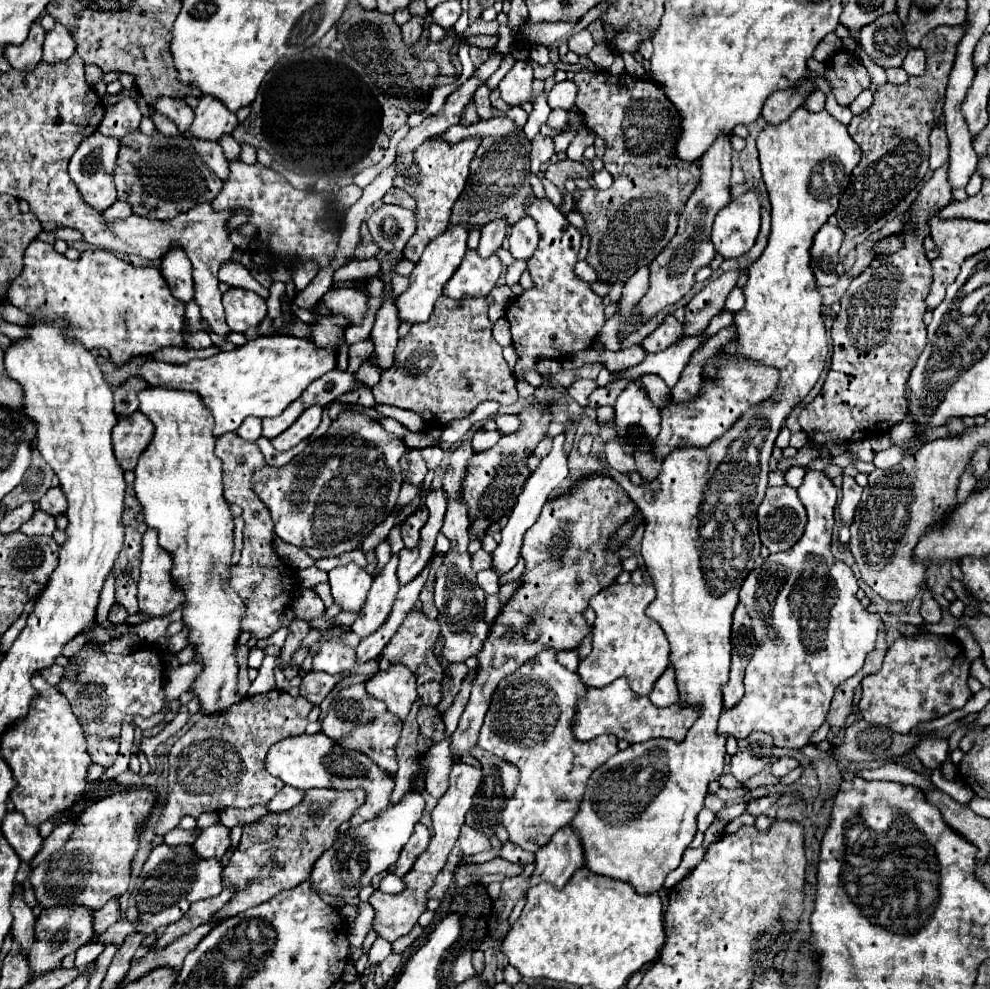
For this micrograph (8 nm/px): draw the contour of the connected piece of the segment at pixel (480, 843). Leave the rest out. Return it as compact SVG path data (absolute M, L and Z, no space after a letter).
M462 826L462 832L460 832L460 848L464 854L478 854L478 852L484 852L484 850L492 850L490 846L490 840L486 836L482 836L480 832L476 832L474 828L470 826Z

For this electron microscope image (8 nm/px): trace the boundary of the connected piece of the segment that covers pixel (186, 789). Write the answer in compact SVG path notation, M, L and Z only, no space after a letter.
M272 690L232 704L232 708L220 712L220 716L202 716L170 750L168 800L156 824L156 834L164 836L176 828L186 814L198 818L202 812L218 812L228 806L266 806L284 782L264 768L264 758L272 744L304 734L310 710L312 704L304 700L304 696L292 698L286 691Z

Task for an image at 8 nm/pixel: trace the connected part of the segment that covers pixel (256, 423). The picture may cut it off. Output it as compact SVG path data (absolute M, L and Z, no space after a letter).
M248 418L244 420L244 424L240 424L240 428L236 430L244 440L250 440L250 442L256 442L260 438L260 432L262 432L262 426L260 426L262 420L256 420L256 418Z

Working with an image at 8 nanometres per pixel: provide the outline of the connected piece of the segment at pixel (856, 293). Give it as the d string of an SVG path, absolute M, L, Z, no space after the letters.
M944 164L932 174L932 178L924 184L918 198L910 206L910 214L906 216L902 230L892 234L902 238L904 242L902 248L890 256L876 256L872 264L850 282L848 290L840 300L842 310L838 312L832 324L834 356L832 356L830 372L826 376L820 396L816 396L810 404L802 408L802 414L798 418L802 430L816 444L856 442L856 440L874 438L878 434L888 432L894 424L906 418L908 404L904 400L904 384L910 376L910 370L916 364L916 356L920 356L920 352L926 346L926 324L922 322L926 312L924 296L928 296L928 288L932 286L932 262L926 258L926 250L922 242L930 236L928 230L930 218L938 214L952 200L950 186L946 182L946 168L948 164Z

